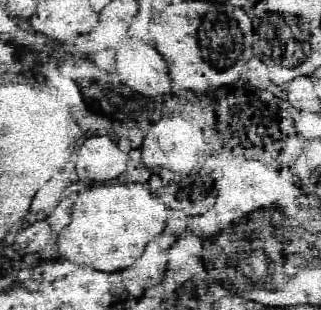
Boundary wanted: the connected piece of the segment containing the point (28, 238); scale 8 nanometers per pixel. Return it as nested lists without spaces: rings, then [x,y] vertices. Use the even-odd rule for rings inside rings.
[[[41,219],[17,233],[17,245],[25,253],[41,253],[45,249],[45,245],[51,241],[51,237],[53,237],[53,229],[51,229],[49,221]]]

